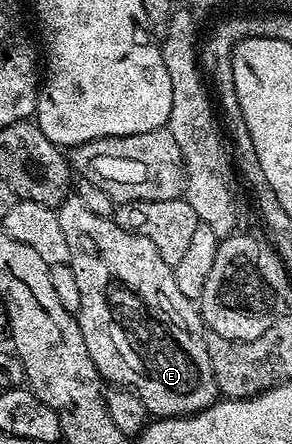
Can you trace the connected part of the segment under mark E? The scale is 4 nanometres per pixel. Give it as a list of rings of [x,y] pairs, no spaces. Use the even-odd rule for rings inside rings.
[[[71,195],[57,209],[57,218],[59,227],[63,227],[63,235],[67,238],[67,247],[69,248],[69,265],[75,271],[75,279],[79,286],[79,311],[76,313],[76,319],[79,327],[83,331],[83,343],[87,343],[87,355],[95,363],[95,367],[101,373],[102,380],[115,387],[124,387],[133,390],[141,399],[143,399],[146,412],[154,418],[162,417],[184,417],[193,413],[200,413],[209,408],[218,398],[217,384],[215,383],[214,372],[211,371],[211,355],[209,354],[209,337],[205,328],[205,321],[201,317],[200,308],[175,283],[173,266],[163,263],[159,251],[155,251],[155,243],[151,239],[143,239],[143,235],[135,235],[131,231],[123,231],[108,217],[100,217],[87,209],[83,199],[79,196]]]

